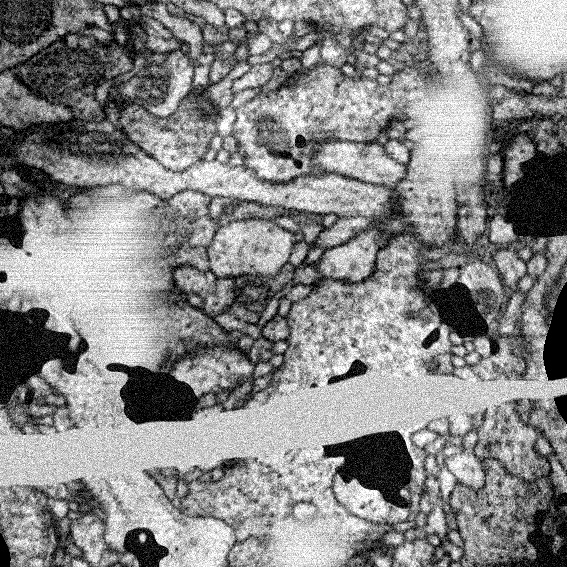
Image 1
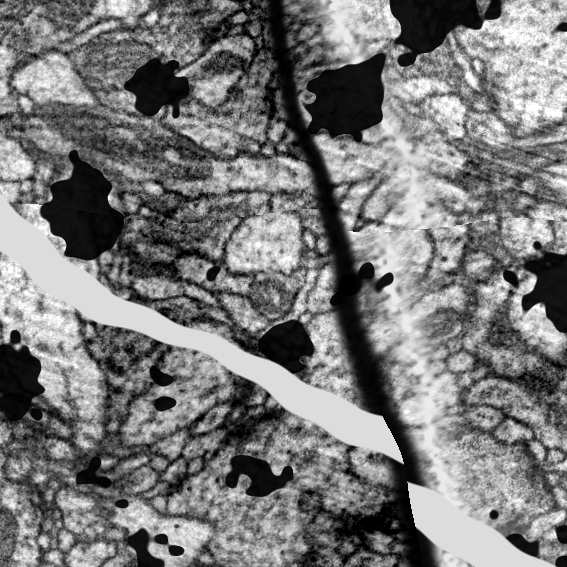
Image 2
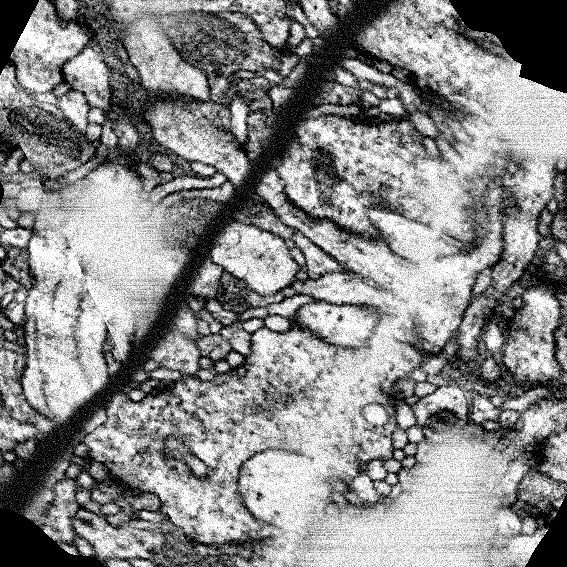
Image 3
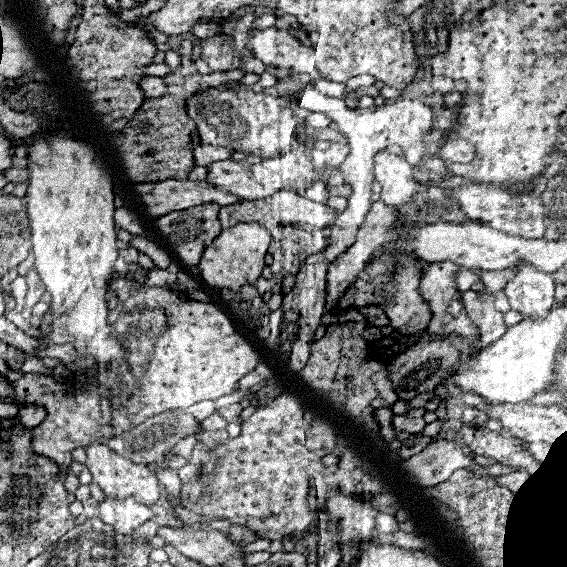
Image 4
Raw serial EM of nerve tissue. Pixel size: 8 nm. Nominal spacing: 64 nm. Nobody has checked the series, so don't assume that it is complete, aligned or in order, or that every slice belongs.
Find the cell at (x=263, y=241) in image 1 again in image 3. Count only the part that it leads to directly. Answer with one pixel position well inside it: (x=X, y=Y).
(x=251, y=254)

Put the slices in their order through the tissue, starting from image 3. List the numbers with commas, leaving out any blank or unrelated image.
3, 1, 2, 4

